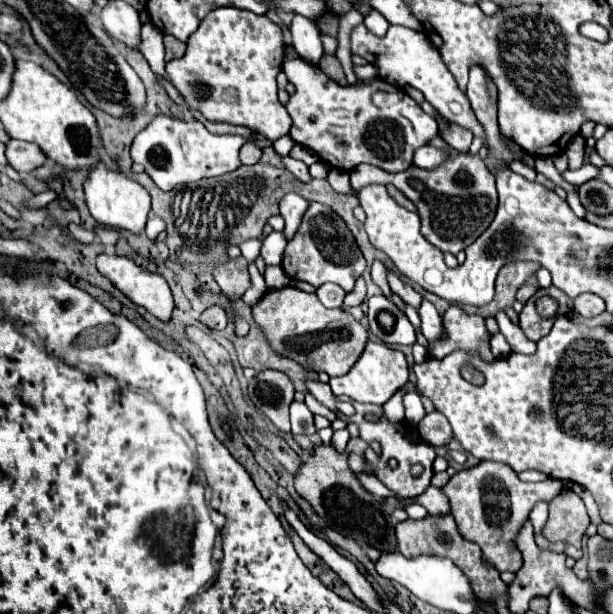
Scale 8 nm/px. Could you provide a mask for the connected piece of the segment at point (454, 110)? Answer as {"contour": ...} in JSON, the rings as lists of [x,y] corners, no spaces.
{"contour":[[[361,23],[361,25],[355,25],[353,31],[351,31],[351,53],[367,59],[373,67],[377,67],[379,77],[383,81],[389,81],[389,83],[393,83],[397,87],[413,85],[415,89],[423,91],[425,99],[445,119],[473,131],[473,135],[477,135],[477,137],[485,139],[485,131],[483,131],[481,123],[477,121],[467,97],[459,91],[459,87],[455,83],[455,77],[451,75],[451,71],[443,63],[443,59],[437,53],[435,45],[431,43],[429,37],[425,37],[425,33],[405,29],[405,27],[399,27],[399,25],[391,25],[385,37],[377,37]]]}

